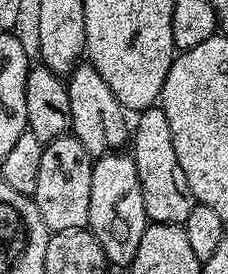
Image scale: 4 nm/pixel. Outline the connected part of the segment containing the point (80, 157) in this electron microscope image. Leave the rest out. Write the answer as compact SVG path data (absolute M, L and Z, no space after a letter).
M73 134L57 137L44 146L41 153L41 169L37 172L37 189L33 198L48 232L78 231L87 227L89 185L93 182L92 162L92 155Z

